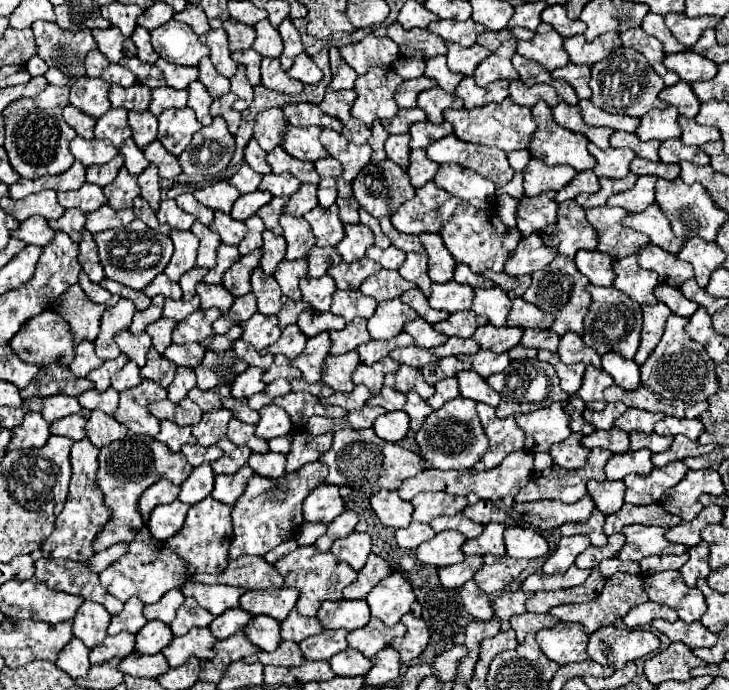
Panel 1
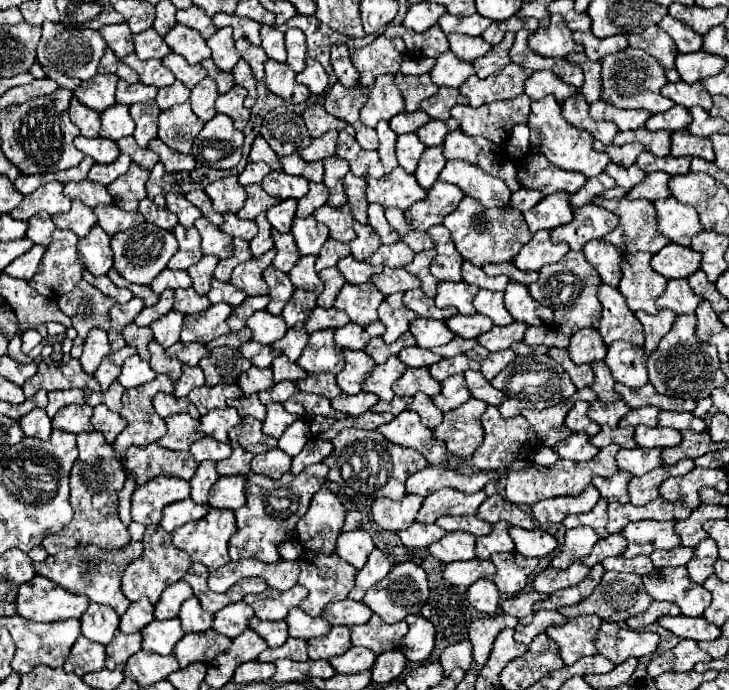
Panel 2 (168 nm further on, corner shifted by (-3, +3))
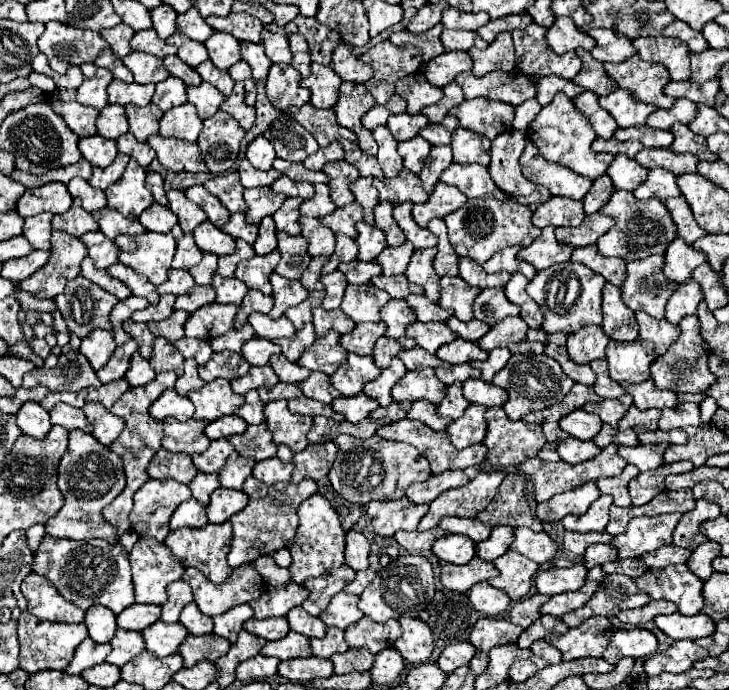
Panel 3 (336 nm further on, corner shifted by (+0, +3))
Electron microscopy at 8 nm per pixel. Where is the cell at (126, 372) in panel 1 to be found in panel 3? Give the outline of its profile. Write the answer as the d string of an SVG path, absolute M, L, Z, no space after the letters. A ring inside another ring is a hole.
M135 352L133 358L131 358L131 366L129 366L127 374L125 374L125 380L129 382L129 386L143 386L151 378L155 378L155 372L151 370L149 362Z

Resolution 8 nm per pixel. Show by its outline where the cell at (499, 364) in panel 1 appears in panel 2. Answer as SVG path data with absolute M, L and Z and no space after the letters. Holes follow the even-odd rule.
M512 350L494 352L494 354L490 354L488 358L480 358L476 352L466 352L466 356L472 358L472 360L476 360L476 362L480 362L482 374L484 374L486 380L492 380L498 372L502 372L502 370L508 366L508 362L512 362L512 360L516 358L516 354L514 354Z

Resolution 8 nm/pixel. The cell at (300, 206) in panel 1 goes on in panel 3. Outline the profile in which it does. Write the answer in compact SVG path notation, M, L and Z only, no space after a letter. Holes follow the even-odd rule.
M315 184L315 196L309 200L303 200L301 204L301 214L313 216L313 218L321 218L325 214L331 214L333 210L335 210L335 204L329 196L327 184Z

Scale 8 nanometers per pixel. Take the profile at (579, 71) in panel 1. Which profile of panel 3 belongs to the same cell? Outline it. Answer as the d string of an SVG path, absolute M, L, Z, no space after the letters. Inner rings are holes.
M577 50L577 56L581 58L583 68L573 78L575 84L583 86L585 90L595 92L597 96L607 96L609 92L615 90L615 82L605 76L605 70L603 70L603 64L601 62L593 60L593 56L587 50Z

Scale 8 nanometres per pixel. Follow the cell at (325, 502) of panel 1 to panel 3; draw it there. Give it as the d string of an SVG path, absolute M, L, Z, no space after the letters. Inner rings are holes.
M321 494L307 498L299 506L299 528L297 528L297 536L295 536L289 552L293 558L289 568L291 568L293 580L297 584L303 584L307 578L321 576L323 572L327 572L331 568L339 568L343 564L345 532L341 528L341 520L339 520L339 514L335 512L333 504L327 498L323 498Z

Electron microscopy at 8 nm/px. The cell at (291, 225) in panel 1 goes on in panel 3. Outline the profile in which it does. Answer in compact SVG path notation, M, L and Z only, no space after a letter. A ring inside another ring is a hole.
M299 218L301 224L301 234L309 242L309 252L311 256L331 256L335 248L335 234L327 230L317 218Z

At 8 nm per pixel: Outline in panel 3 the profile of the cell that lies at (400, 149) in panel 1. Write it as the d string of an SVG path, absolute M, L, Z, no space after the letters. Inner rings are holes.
M415 136L411 140L399 142L399 154L403 158L403 166L407 170L411 170L413 174L419 174L421 172L429 150L431 150L431 144L427 144L421 136Z

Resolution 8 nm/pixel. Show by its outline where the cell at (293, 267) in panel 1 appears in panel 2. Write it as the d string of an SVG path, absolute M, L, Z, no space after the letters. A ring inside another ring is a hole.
M300 256L300 260L296 262L296 266L292 268L292 272L288 276L296 288L320 294L324 284L316 274L314 264L316 264L316 256Z

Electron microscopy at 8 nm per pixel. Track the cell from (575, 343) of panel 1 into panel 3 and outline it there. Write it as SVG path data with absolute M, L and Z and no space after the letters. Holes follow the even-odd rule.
M587 326L579 332L569 334L567 338L567 350L569 358L575 364L589 364L591 360L605 358L605 346L609 342L609 336L599 326Z

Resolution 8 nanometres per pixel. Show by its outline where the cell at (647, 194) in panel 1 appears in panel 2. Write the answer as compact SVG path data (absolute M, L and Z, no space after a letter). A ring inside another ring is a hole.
M650 172L644 182L640 182L636 188L632 188L626 194L626 198L628 200L646 198L650 202L656 202L660 198L670 198L672 194L668 188L668 180L670 180L670 174L666 174L666 172Z

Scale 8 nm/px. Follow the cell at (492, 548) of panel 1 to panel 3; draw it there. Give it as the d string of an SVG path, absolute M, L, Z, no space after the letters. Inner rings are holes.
M495 526L491 536L483 542L477 544L477 556L485 562L493 562L495 558L499 558L501 554L505 554L509 550L513 542L513 528L511 526Z

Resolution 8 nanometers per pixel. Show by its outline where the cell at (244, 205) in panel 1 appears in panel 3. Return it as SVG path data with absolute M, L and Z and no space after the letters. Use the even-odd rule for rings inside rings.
M269 186L265 188L249 188L245 190L245 202L249 206L249 210L245 212L245 220L249 224L259 224L263 220L263 216L271 216L287 196L273 192Z

